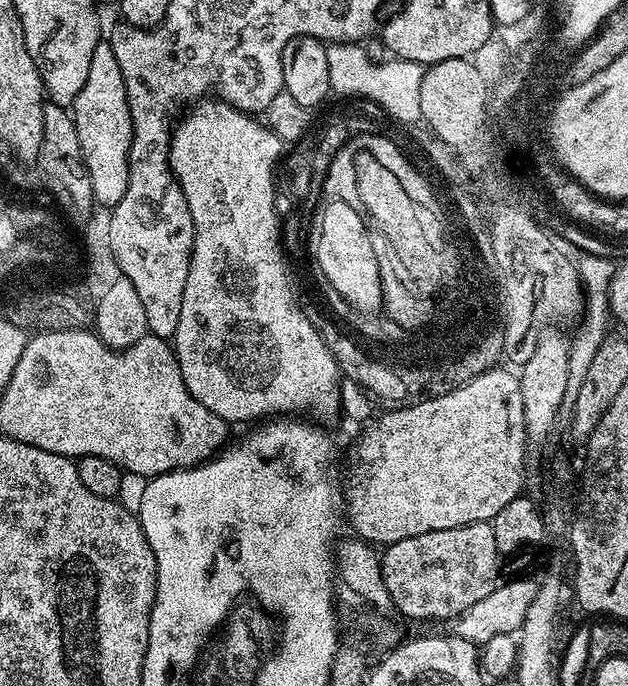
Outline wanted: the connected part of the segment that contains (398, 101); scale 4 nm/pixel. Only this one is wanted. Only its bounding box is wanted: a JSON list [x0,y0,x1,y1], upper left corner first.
[326,42,425,122]

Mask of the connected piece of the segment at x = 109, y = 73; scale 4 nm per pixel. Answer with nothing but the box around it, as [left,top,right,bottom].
[70,42,132,209]

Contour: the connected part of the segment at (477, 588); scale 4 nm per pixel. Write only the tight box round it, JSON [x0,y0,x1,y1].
[380,522,501,622]

